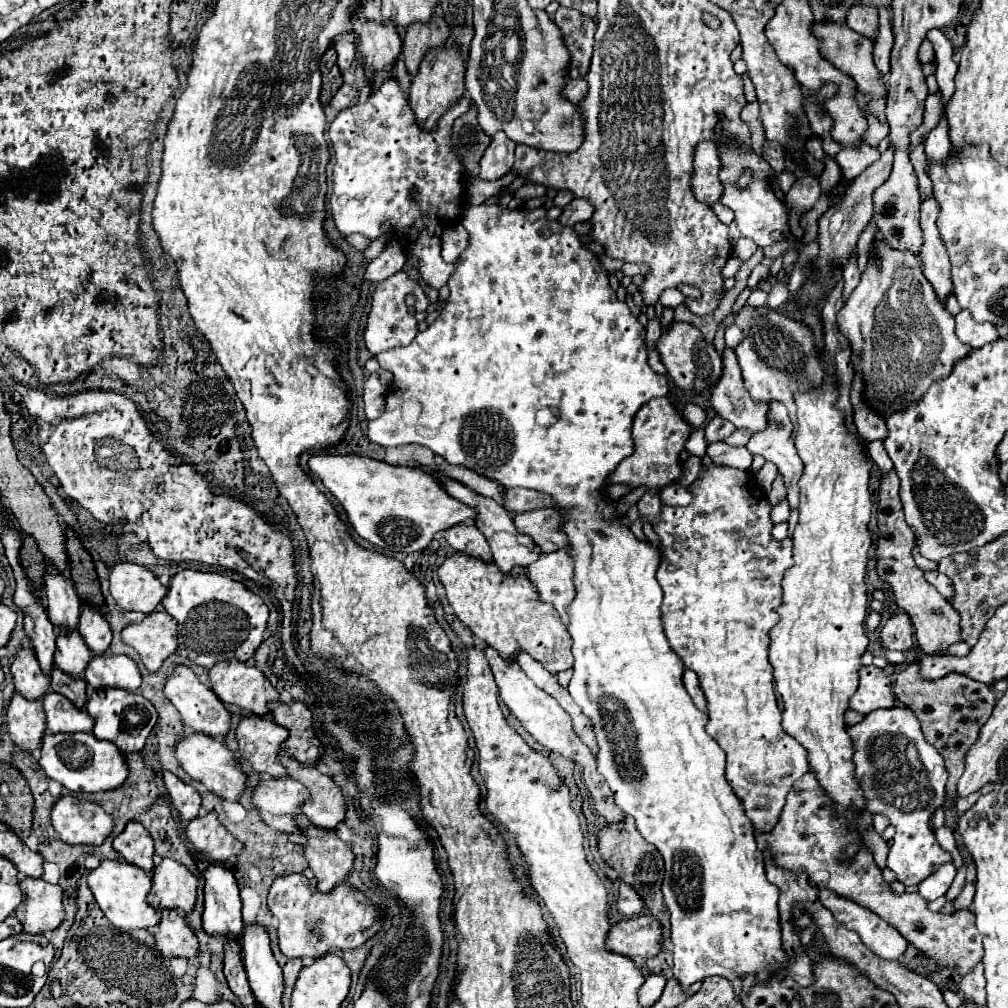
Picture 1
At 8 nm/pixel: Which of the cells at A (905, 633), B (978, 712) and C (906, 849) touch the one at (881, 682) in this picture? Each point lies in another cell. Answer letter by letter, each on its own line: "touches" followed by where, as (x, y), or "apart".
A: apart
B: touches (893, 691)
C: touches (880, 707)

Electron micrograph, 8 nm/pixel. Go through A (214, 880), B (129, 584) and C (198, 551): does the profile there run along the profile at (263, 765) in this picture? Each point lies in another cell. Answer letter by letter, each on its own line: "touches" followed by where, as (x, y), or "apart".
A: apart
B: apart
C: apart

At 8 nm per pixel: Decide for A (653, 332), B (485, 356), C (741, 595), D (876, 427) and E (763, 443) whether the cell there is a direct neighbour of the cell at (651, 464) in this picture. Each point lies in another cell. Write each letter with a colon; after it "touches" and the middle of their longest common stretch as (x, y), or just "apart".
A: apart
B: touches (631, 434)
C: touches (685, 505)
D: apart
E: apart

